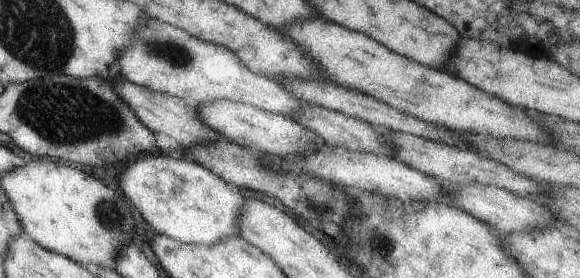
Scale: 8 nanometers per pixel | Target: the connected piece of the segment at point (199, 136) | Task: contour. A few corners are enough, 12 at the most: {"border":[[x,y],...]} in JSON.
{"border":[[129,81],[112,89],[182,149],[222,139],[188,100]]}

